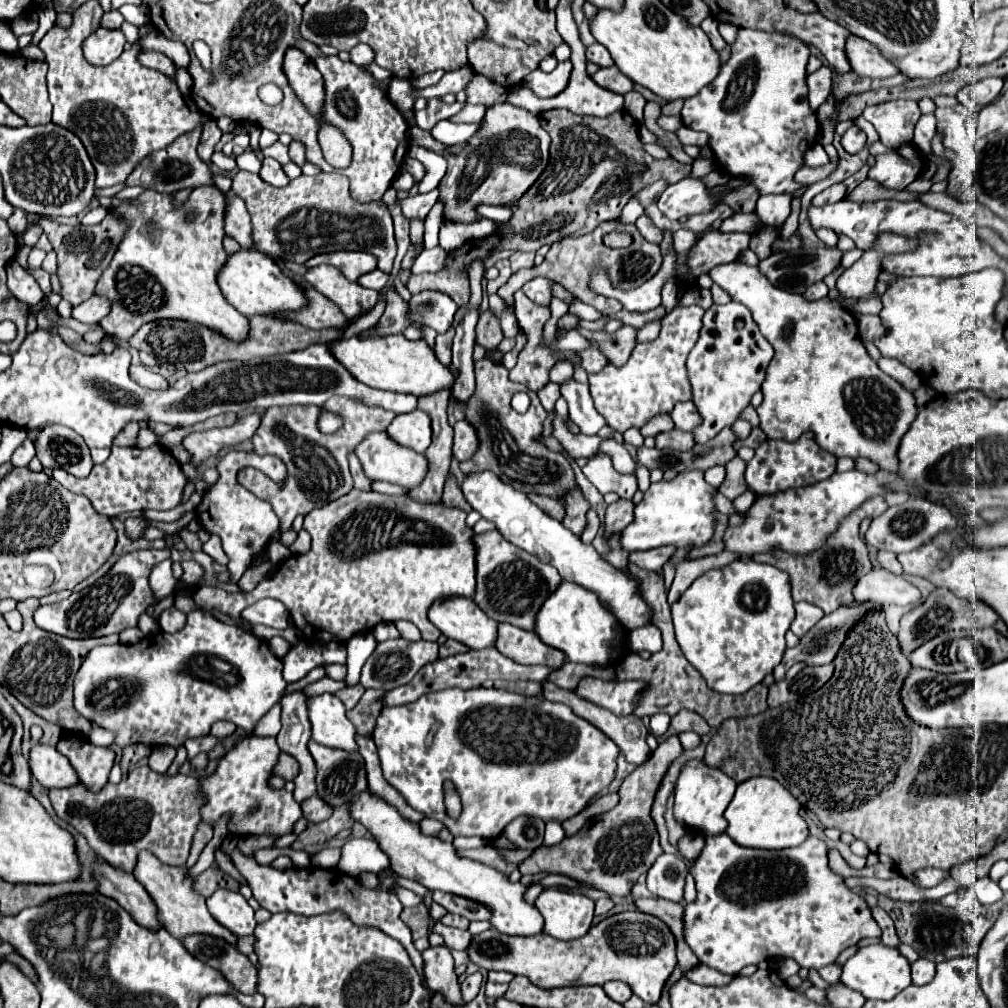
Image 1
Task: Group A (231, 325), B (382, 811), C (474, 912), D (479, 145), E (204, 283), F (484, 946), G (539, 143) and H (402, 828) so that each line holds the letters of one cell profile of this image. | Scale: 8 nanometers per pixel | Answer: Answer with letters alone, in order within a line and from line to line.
A E
B H
C
D G
F

